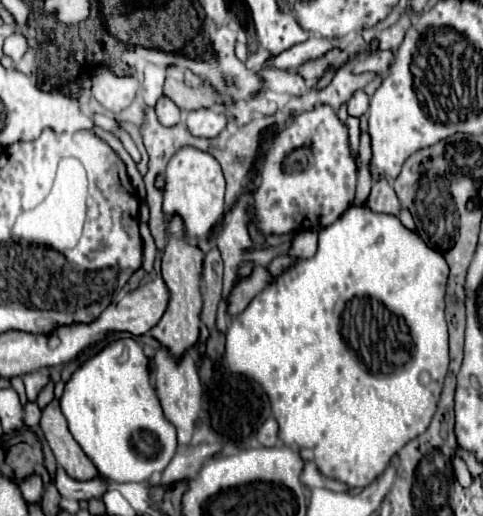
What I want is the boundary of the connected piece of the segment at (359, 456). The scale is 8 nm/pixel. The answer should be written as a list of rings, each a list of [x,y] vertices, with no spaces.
[[[350,205],[348,211],[332,225],[318,233],[318,249],[310,259],[298,259],[288,271],[272,279],[252,303],[234,317],[226,331],[226,363],[234,373],[246,373],[258,381],[272,403],[272,413],[280,425],[278,437],[286,445],[298,445],[300,449],[314,451],[316,467],[330,479],[342,481],[354,489],[368,489],[388,467],[390,459],[414,437],[422,435],[436,411],[442,383],[448,371],[448,327],[444,319],[444,291],[448,279],[448,265],[442,253],[430,249],[416,233],[408,231],[398,217],[386,213],[374,213],[368,207]]]

